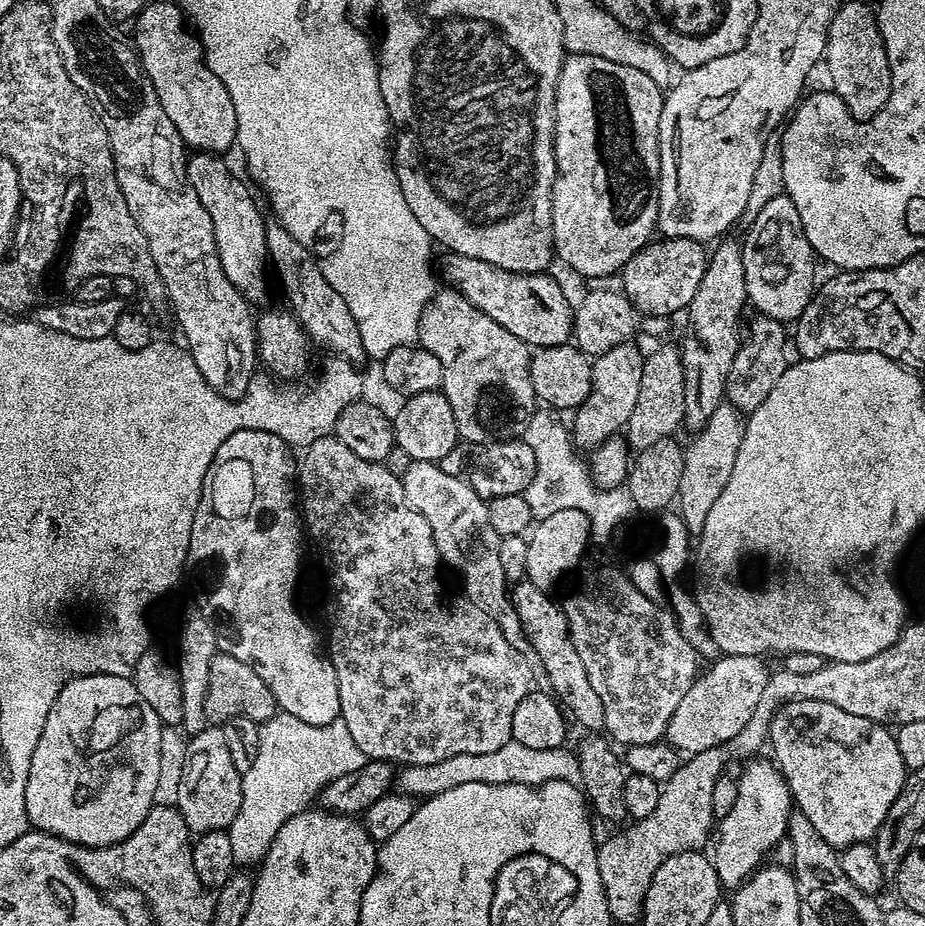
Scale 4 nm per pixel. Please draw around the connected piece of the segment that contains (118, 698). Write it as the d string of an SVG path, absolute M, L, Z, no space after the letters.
M75 676L62 686L62 690L54 698L54 704L46 714L46 726L38 738L38 746L34 746L34 754L30 762L30 774L26 782L26 814L29 825L33 829L49 832L55 836L61 836L75 844L81 844L86 848L106 848L111 844L118 844L130 838L138 826L150 814L150 810L157 803L156 791L160 788L160 755L164 752L164 732L158 714L150 710L150 706L144 704L144 700L138 694L136 685L127 676Z

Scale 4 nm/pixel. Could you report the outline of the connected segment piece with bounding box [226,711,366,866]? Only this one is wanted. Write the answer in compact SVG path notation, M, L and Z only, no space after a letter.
M277 711L259 729L258 756L250 770L242 774L242 806L238 818L226 830L238 866L259 865L278 830L305 811L311 805L308 803L319 797L323 785L342 778L342 774L354 774L366 763L362 750L350 738L350 730L346 730L346 722L339 718L326 726L310 726L294 714Z

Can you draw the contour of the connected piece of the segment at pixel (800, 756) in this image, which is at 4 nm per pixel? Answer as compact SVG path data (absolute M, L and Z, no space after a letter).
M791 700L783 704L774 714L768 734L771 755L792 791L795 807L810 818L814 830L818 830L818 834L837 850L851 844L869 843L882 826L886 814L890 814L890 806L894 806L894 798L898 798L904 785L906 769L902 754L898 754L895 735L885 725L870 718L858 718L858 714L830 706L830 702L813 700Z

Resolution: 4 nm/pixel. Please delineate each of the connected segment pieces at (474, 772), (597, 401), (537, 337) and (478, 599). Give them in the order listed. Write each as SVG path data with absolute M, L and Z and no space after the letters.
M510 739L502 750L494 750L494 754L458 754L455 758L446 758L446 762L438 762L430 766L413 764L405 767L403 791L413 798L437 796L442 790L450 790L454 786L463 786L466 782L482 782L486 784L530 784L539 786L551 780L580 779L580 761L575 751L568 752L567 747L554 750L533 750L522 746L517 740Z
M629 342L614 346L614 350L597 356L592 362L592 388L587 399L575 411L570 428L573 445L580 450L600 447L605 441L623 431L638 402L639 387L642 384L644 354Z
M445 251L444 276L447 287L461 292L482 314L494 318L498 326L506 326L510 334L522 338L522 342L533 349L553 348L569 343L573 339L573 301L568 301L564 288L544 272L511 272L502 270L482 258L466 258L466 254Z
M414 460L409 470L402 477L406 502L430 522L430 534L434 534L436 549L441 561L448 564L461 576L462 594L474 606L486 610L494 622L498 622L498 630L506 634L506 642L518 650L529 662L536 660L534 646L525 638L522 622L512 605L510 582L502 574L502 558L500 557L501 537L491 525L489 505L472 489L469 484L454 478L454 474L446 474L439 463L430 460Z

